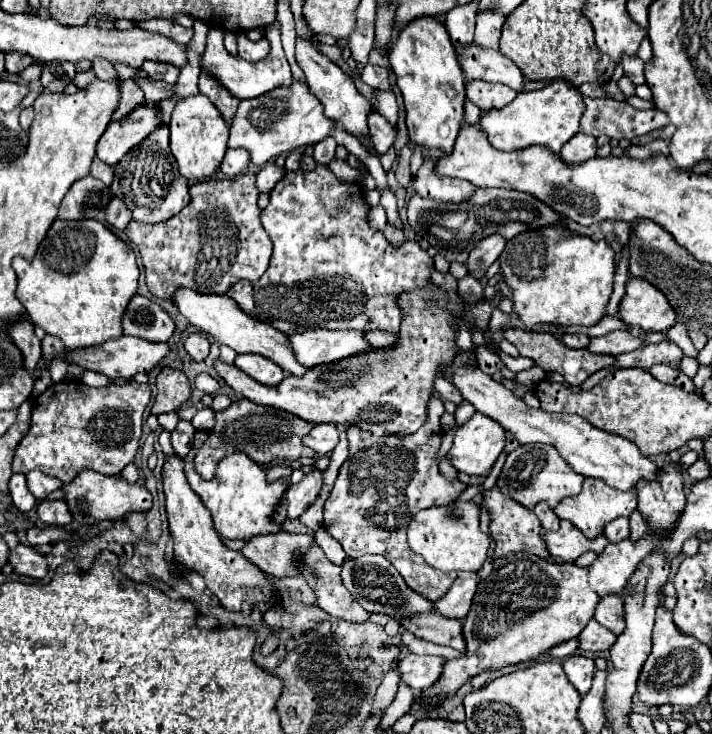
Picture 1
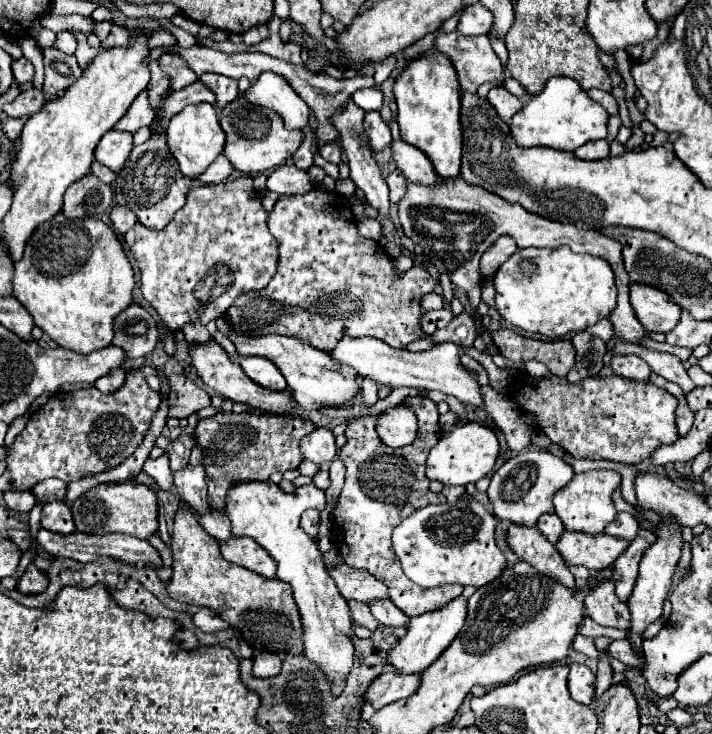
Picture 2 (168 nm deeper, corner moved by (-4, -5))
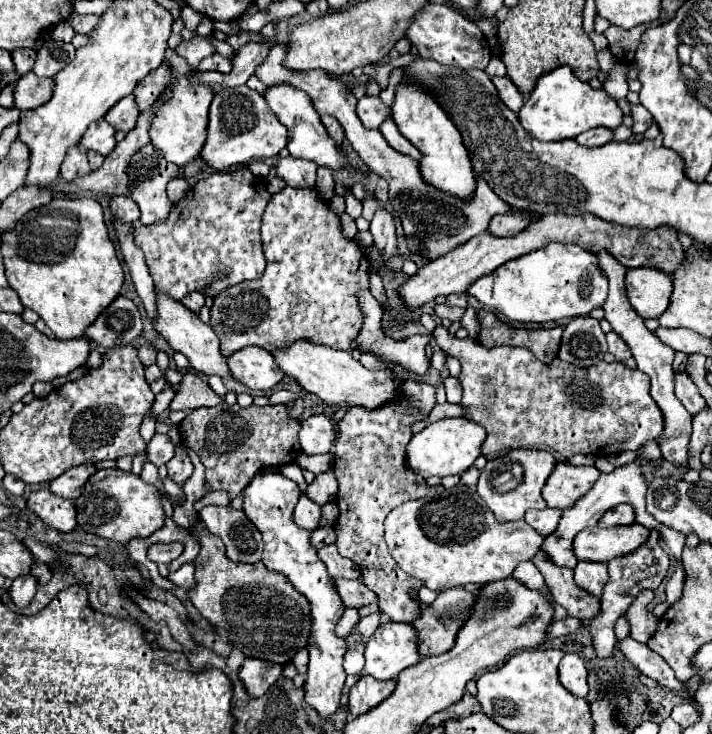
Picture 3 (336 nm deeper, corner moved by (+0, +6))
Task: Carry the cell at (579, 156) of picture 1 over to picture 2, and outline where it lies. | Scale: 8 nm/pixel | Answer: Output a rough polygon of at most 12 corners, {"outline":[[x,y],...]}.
{"outline":[[592,140],[576,148],[582,160],[602,160],[610,154],[606,140]]}

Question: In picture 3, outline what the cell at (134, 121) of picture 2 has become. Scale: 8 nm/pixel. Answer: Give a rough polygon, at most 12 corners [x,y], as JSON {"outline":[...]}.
{"outline":[[134,95],[104,117],[114,129],[130,131],[138,119]]}

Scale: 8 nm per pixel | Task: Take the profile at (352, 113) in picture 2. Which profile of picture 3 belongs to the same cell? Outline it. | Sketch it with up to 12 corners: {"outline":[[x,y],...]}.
{"outline":[[384,207],[370,221],[374,245],[388,261],[396,249],[396,225]]}

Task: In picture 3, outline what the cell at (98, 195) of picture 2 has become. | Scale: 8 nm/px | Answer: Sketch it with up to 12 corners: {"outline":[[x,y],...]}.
{"outline":[[72,147],[62,163],[64,181],[92,173],[88,157]]}

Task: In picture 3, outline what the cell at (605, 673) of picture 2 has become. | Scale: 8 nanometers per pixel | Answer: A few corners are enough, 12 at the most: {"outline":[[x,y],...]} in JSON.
{"outline":[[660,533],[608,563],[600,613],[586,621],[598,659],[612,657],[614,623],[656,589],[670,559]]}

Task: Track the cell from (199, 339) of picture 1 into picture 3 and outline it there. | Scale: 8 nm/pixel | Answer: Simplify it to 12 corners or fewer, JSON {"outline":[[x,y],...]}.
{"outline":[[200,293],[184,297],[182,305],[192,313],[204,307],[204,297]]}

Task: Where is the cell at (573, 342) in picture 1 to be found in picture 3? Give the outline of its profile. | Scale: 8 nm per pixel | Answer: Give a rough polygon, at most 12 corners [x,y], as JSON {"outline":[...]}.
{"outline":[[588,315],[564,327],[558,359],[592,367],[606,335]]}

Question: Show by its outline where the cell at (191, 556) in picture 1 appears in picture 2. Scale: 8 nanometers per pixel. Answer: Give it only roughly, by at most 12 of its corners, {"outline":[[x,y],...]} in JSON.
{"outline":[[180,508],[172,600],[214,610],[254,652],[300,656],[292,588],[220,556]]}

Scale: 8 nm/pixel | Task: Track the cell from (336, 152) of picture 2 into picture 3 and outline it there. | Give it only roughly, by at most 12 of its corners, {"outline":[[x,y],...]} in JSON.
{"outline":[[322,115],[328,135],[340,145],[344,129],[334,117]]}

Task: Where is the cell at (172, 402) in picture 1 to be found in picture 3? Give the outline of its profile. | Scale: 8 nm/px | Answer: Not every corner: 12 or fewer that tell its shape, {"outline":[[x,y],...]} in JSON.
{"outline":[[186,371],[172,411],[220,405],[208,381]]}

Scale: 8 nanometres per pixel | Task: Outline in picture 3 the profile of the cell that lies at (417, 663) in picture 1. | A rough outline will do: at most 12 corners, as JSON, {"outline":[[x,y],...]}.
{"outline":[[360,677],[350,691],[358,717],[394,691],[396,679]]}

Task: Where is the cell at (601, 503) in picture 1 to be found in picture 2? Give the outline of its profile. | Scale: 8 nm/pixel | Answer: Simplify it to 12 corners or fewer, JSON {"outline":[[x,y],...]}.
{"outline":[[616,470],[576,474],[554,496],[566,530],[600,534],[614,518]]}

